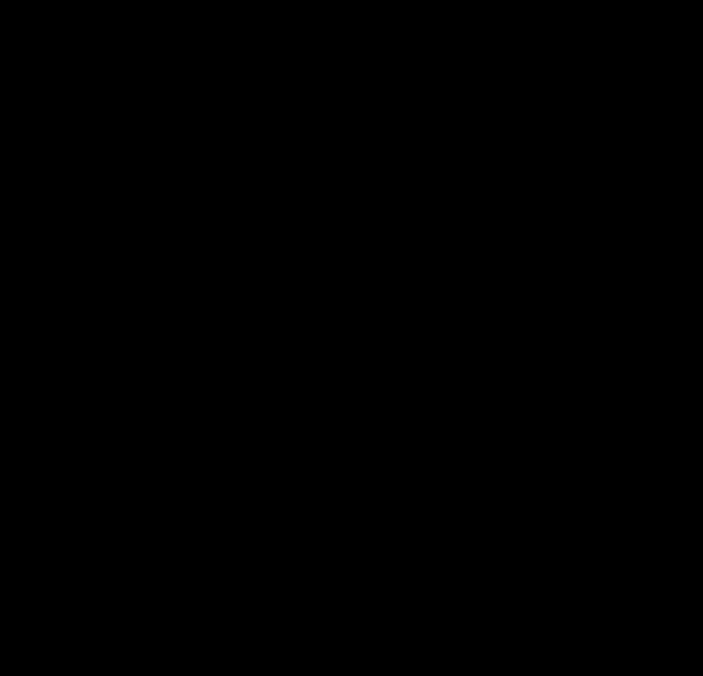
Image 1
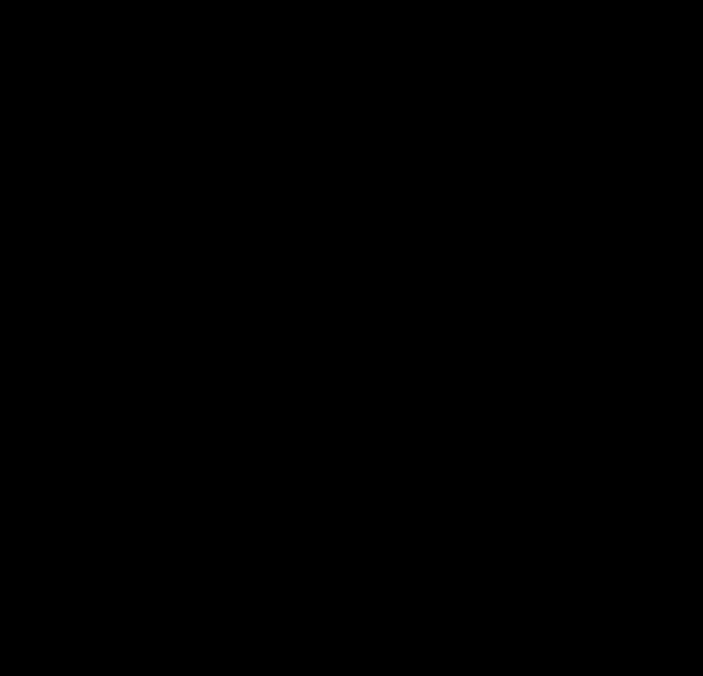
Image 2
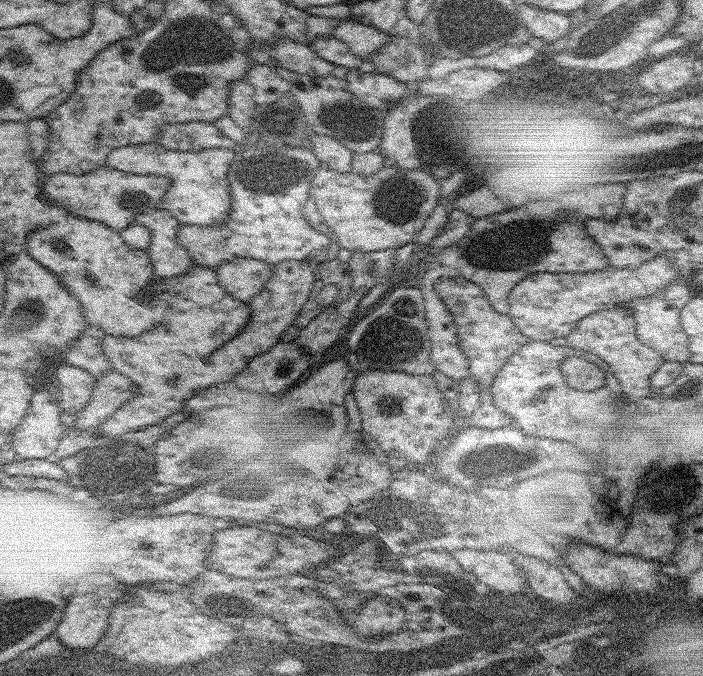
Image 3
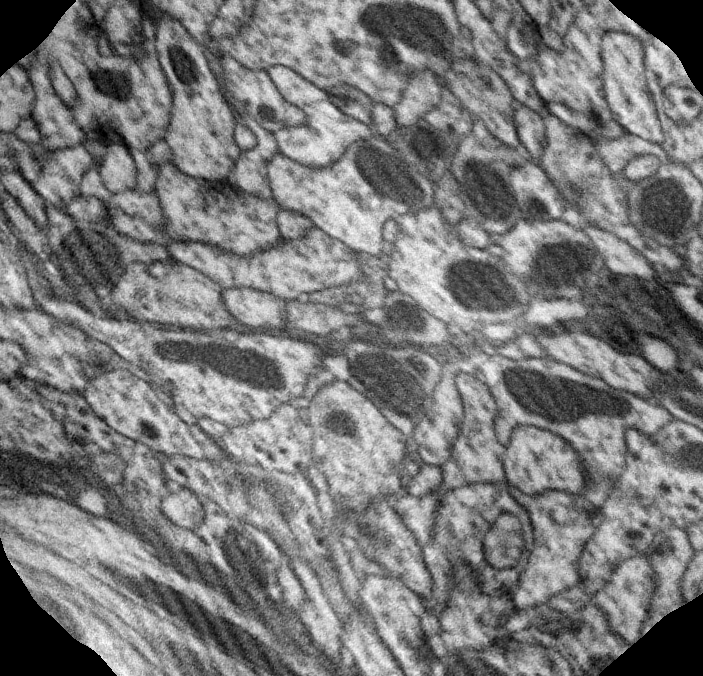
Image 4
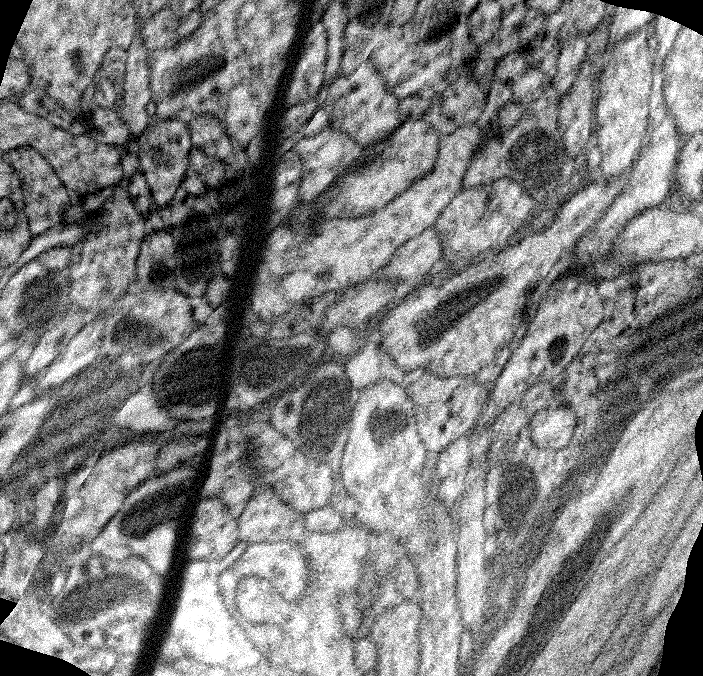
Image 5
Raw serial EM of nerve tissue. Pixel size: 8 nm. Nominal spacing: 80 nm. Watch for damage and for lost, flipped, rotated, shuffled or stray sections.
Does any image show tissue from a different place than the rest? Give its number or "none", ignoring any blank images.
none

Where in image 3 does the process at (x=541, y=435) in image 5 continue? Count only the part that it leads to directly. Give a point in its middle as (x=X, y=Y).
(x=384, y=614)

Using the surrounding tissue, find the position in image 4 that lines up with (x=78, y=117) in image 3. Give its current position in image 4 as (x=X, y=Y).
(x=276, y=14)

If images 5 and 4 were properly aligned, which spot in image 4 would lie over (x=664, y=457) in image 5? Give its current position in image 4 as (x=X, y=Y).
(x=119, y=574)

